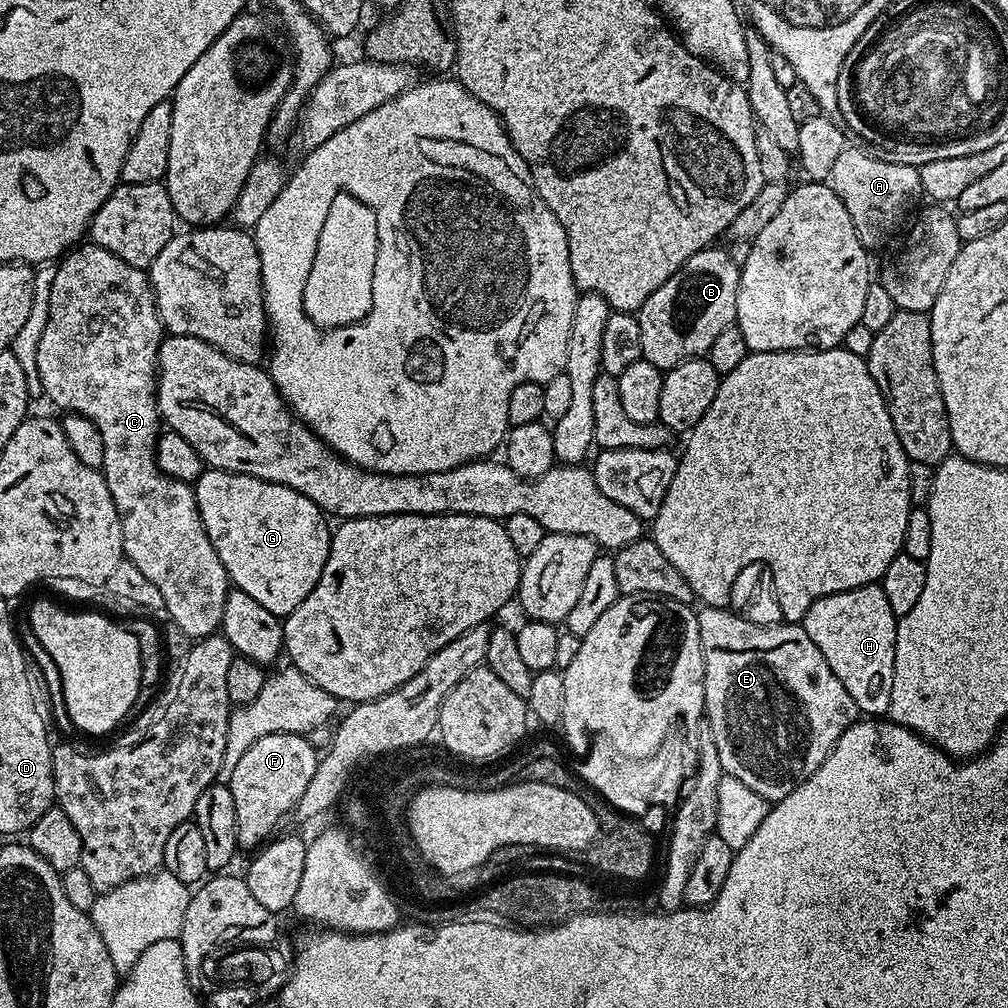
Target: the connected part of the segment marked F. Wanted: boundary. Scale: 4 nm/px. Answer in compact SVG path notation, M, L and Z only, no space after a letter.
M299 732L258 738L258 742L242 754L238 766L234 766L234 774L226 783L230 794L234 794L237 849L259 849L277 831L275 828L279 826L280 819L287 812L289 815L302 794L306 794L306 785L310 778L314 778L318 763L318 748L316 752L315 746L308 740L311 739Z

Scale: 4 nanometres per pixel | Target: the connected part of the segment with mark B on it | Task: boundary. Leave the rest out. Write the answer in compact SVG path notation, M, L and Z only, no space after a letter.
M709 246L698 250L635 313L642 326L642 357L661 370L684 360L703 357L714 338L736 322L736 303L741 265L730 258L727 247Z

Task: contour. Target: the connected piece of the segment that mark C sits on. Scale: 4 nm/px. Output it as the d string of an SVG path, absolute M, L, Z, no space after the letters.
M91 242L84 243L73 247L55 265L56 273L54 274L53 285L50 286L49 318L46 319L46 328L42 331L37 352L37 370L42 382L43 395L47 399L52 399L58 407L65 408L63 410L65 413L85 416L94 422L94 426L98 426L98 434L102 434L104 481L110 490L110 498L114 498L114 506L118 510L126 559L134 562L134 566L138 566L138 570L142 570L144 577L150 578L150 582L154 582L154 586L158 586L158 590L162 594L167 619L176 624L178 630L182 630L182 634L193 638L210 636L219 629L222 622L222 606L230 587L230 581L222 566L222 558L218 558L218 554L206 534L206 526L202 526L202 518L198 514L198 502L193 485L170 478L165 472L160 471L156 461L156 440L162 431L160 411L156 405L156 359L158 358L160 341L164 339L166 333L164 323L160 321L160 315L156 309L156 299L152 293L152 281L145 269L130 266L130 262L122 262L122 258L110 254L110 250L102 250L102 246Z

